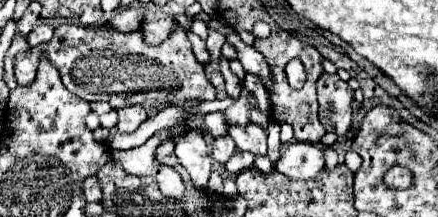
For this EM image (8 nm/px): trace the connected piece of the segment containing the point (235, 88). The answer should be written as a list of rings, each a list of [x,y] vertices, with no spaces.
[[[225,57],[221,59],[221,73],[223,73],[223,77],[225,77],[227,95],[233,97],[233,99],[239,99],[239,93],[243,91],[243,81],[241,81],[235,73],[231,73],[231,69],[229,69],[229,61],[227,61]]]

